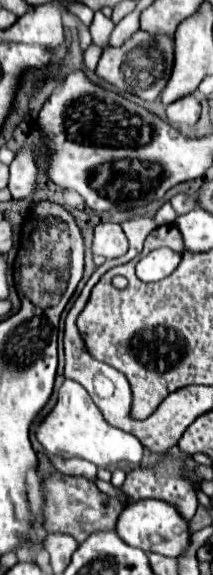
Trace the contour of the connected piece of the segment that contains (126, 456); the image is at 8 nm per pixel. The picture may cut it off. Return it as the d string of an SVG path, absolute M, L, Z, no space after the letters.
M73 380L63 382L55 408L41 422L35 434L41 446L47 450L47 454L55 454L61 458L83 458L93 462L97 468L109 468L121 462L141 464L143 458L141 442L133 434L113 428L109 422L105 422L103 414L89 398L87 390Z

